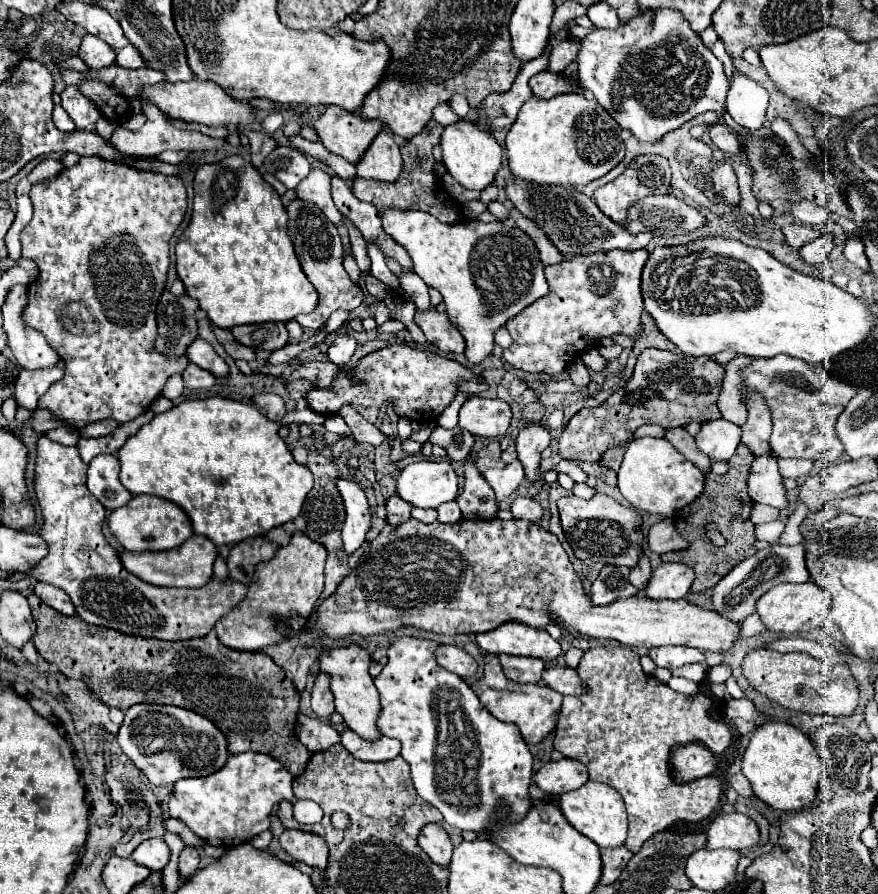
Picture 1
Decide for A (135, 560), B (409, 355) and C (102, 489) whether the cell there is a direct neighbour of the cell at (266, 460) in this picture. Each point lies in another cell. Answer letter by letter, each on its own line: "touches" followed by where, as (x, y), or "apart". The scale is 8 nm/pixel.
A: touches (206, 537)
B: touches (316, 411)
C: touches (119, 478)

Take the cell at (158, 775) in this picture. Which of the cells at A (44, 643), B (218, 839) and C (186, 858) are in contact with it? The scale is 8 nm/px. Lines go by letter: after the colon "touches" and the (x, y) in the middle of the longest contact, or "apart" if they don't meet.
A: touches (193, 711)
B: touches (202, 776)
C: apart

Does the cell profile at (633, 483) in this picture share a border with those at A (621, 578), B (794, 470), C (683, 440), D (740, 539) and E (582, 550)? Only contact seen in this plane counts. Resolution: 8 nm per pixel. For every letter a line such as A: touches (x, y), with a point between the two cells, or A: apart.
A: apart
B: apart
C: touches (683, 455)
D: touches (695, 498)
E: touches (637, 510)

